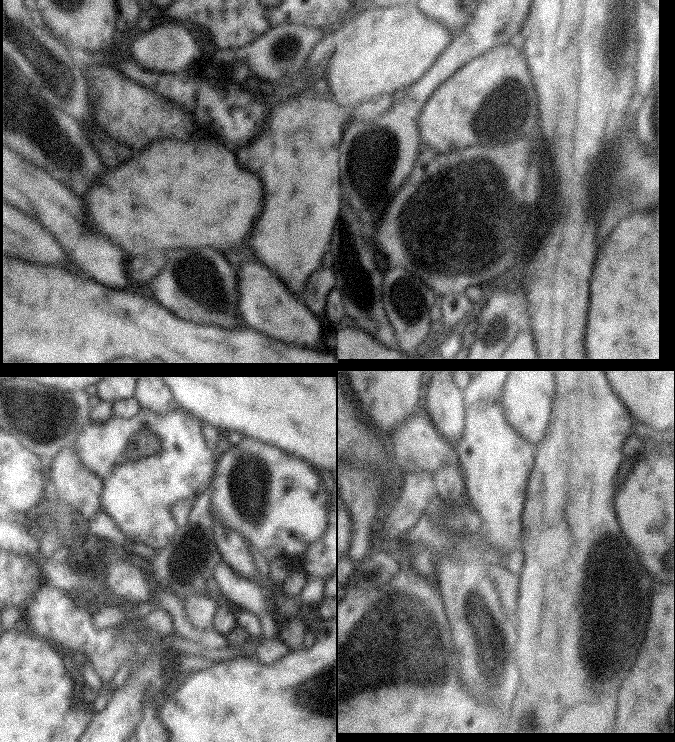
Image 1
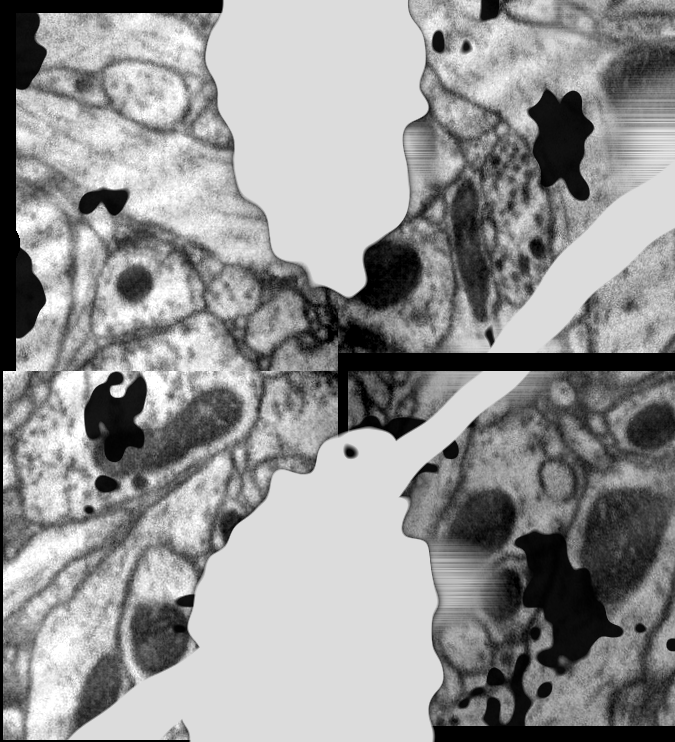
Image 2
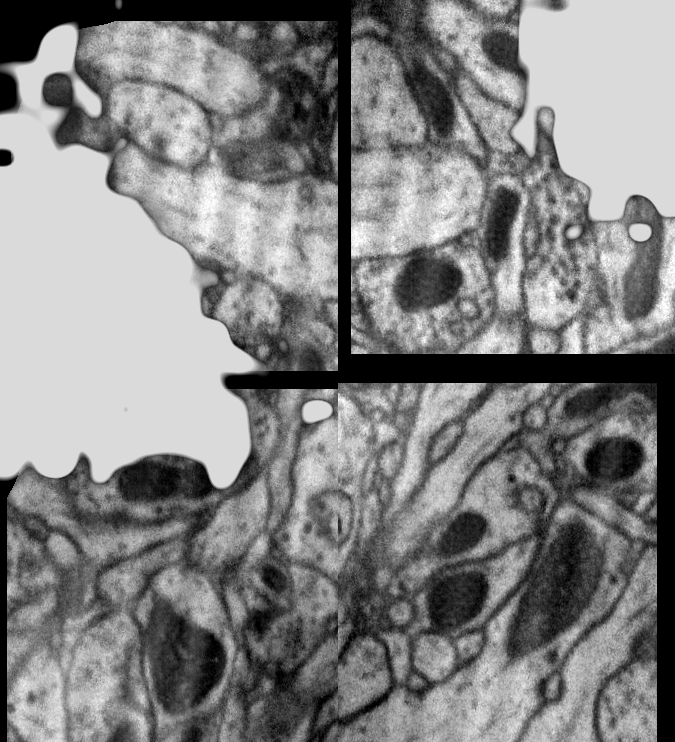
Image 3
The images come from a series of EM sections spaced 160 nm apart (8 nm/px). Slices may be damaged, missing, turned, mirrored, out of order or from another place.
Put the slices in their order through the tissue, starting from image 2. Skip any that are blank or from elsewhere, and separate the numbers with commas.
2, 3, 1

